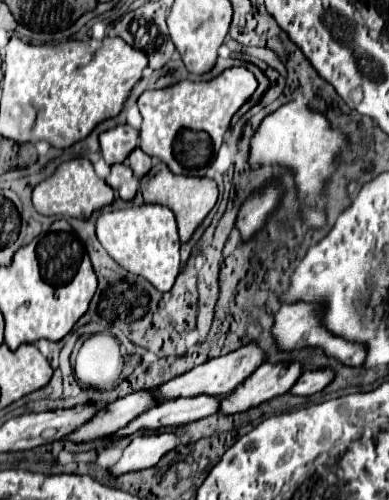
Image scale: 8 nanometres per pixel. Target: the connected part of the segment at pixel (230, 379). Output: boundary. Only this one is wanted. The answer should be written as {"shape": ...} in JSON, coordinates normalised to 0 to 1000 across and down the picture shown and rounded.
{"shape":[[[635,686],[635,694],[614,694],[573,714],[553,714],[537,718],[532,726],[496,734],[491,742],[440,758],[424,770],[409,770],[398,782],[404,798],[455,798],[455,794],[496,794],[496,790],[584,790],[584,782],[599,782],[604,774],[614,774],[614,766],[625,766],[625,758],[635,758],[635,750],[645,750],[645,742],[656,742],[656,734],[671,734],[681,726],[681,702],[661,690],[661,686]]]}

